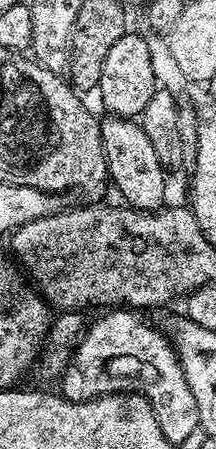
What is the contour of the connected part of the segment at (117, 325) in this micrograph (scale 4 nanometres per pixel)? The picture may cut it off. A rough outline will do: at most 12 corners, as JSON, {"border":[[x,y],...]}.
{"border":[[114,307],[91,320],[60,378],[61,396],[91,401],[138,373],[190,401],[174,346],[144,316]]}

